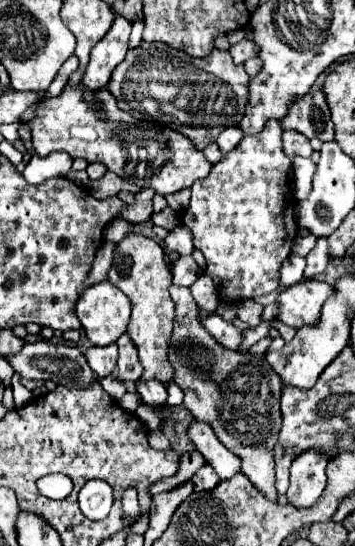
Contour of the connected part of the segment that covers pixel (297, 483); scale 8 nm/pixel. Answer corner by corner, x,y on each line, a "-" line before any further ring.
312,447
300,453
290,467
290,487
286,499
296,509
306,509
318,501
326,487
326,465
330,455
324,449

